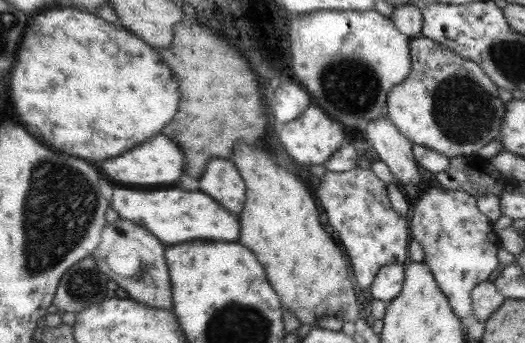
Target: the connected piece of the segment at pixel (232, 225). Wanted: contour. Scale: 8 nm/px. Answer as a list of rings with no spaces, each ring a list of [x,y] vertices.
[[[111,185],[110,207],[117,212],[118,218],[135,222],[147,229],[163,244],[179,244],[187,240],[223,240],[235,242],[239,238],[239,220],[223,210],[219,204],[201,192],[183,190],[129,190]]]

